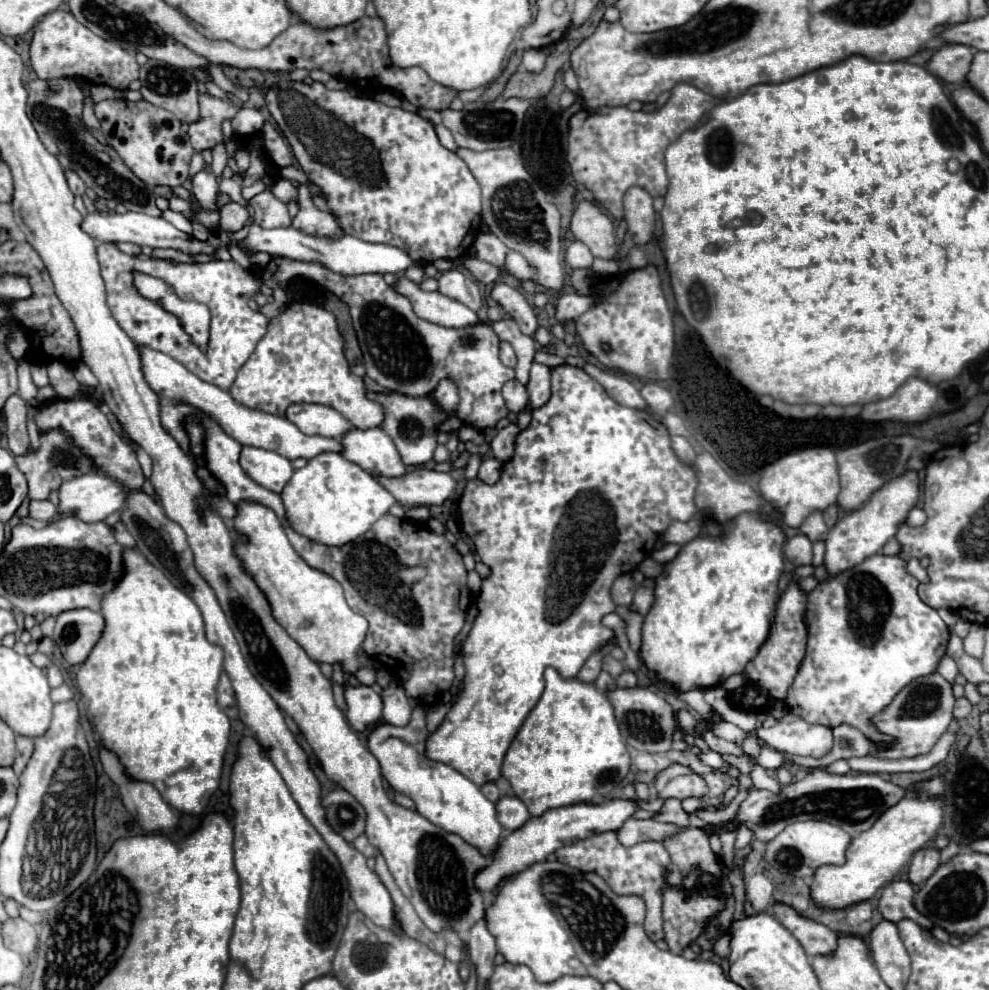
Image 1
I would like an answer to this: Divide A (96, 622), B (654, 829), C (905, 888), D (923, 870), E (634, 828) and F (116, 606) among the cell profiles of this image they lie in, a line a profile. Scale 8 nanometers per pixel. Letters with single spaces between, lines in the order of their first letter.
A
B E
C
D
F

